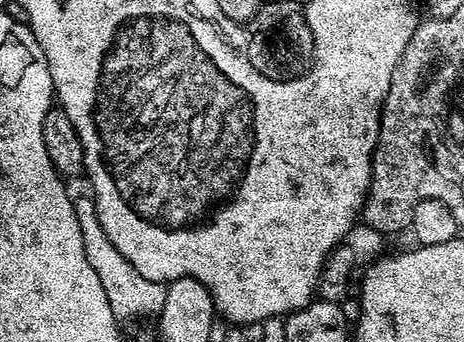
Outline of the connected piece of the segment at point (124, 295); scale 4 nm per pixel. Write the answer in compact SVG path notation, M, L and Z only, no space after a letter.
M76 197L73 209L80 222L80 234L83 236L84 254L87 262L95 269L95 274L106 291L107 302L111 305L111 312L119 322L158 313L166 298L167 286L160 281L145 279L121 254L115 249L99 225L97 207L94 206L92 197Z

